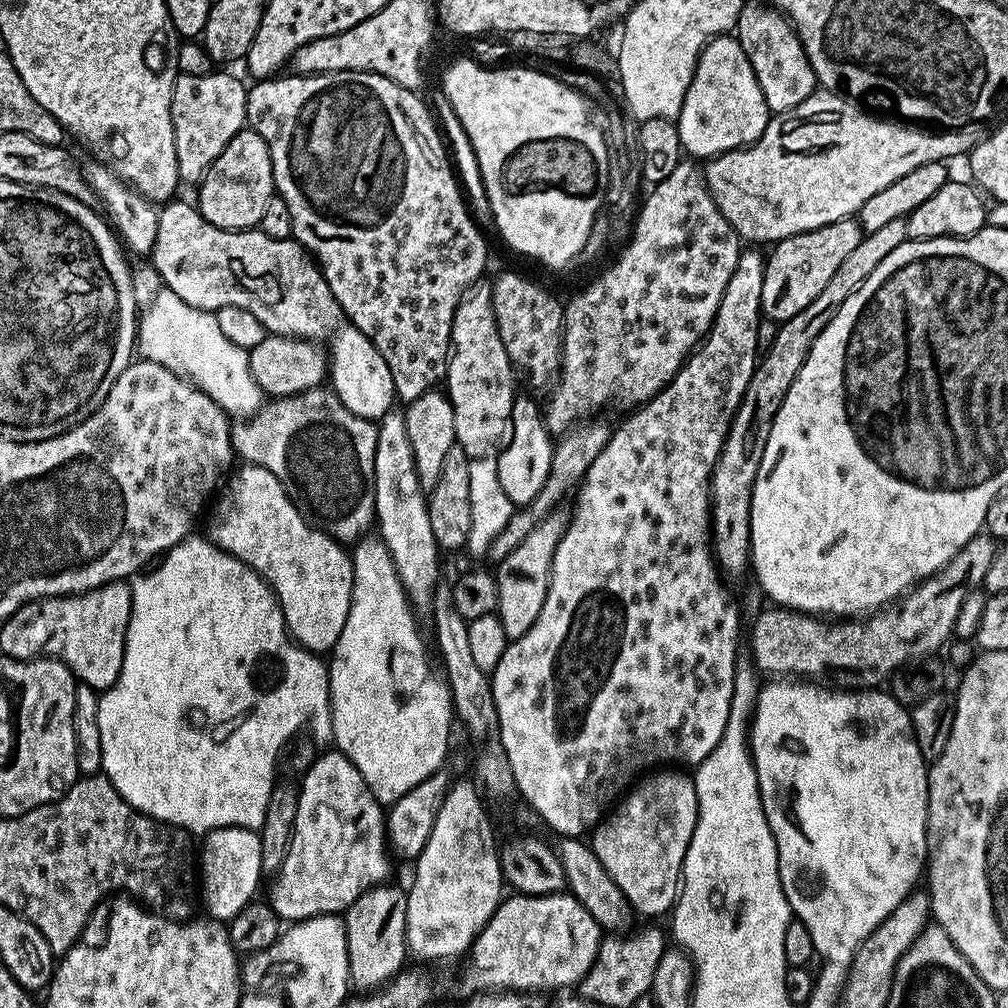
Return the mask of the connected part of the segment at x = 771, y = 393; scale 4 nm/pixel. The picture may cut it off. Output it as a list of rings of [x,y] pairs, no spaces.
[[[895,220],[888,223],[887,226],[882,226],[879,230],[865,234],[858,242],[857,248],[842,261],[842,266],[838,266],[838,271],[830,277],[830,282],[826,282],[825,288],[822,289],[822,294],[818,294],[818,298],[814,298],[814,302],[810,302],[810,306],[806,306],[806,310],[801,310],[799,314],[794,314],[794,318],[783,321],[777,327],[780,329],[777,330],[776,337],[773,338],[772,345],[768,348],[768,353],[766,353],[766,348],[763,355],[759,357],[754,374],[746,386],[746,394],[742,398],[738,410],[732,416],[732,425],[728,428],[724,445],[718,454],[718,462],[712,471],[712,481],[708,487],[710,543],[719,571],[729,581],[731,581],[730,579],[740,580],[744,575],[746,577],[749,575],[750,498],[752,497],[754,478],[758,474],[758,466],[762,462],[762,450],[766,446],[766,438],[770,438],[770,426],[774,422],[774,418],[778,414],[778,410],[782,406],[782,402],[786,398],[794,378],[798,378],[798,370],[802,370],[802,366],[810,354],[810,346],[814,346],[818,334],[822,334],[822,330],[826,330],[830,318],[834,318],[834,314],[838,314],[842,302],[846,302],[846,298],[850,298],[850,294],[854,294],[854,290],[858,290],[858,286],[862,286],[862,282],[866,282],[866,278],[870,278],[872,271],[878,267],[878,262],[885,260],[886,254],[891,254],[893,250],[898,250],[898,246],[902,246],[902,242],[905,239],[906,224],[904,220]]]

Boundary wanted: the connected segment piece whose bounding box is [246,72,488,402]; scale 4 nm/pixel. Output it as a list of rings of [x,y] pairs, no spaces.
[[[327,72],[321,76],[281,75],[253,83],[248,88],[247,127],[264,139],[270,150],[272,163],[272,182],[278,195],[290,206],[292,236],[296,243],[308,249],[320,266],[320,272],[326,278],[334,298],[340,303],[340,309],[352,325],[386,358],[390,374],[394,378],[396,400],[411,402],[422,394],[433,391],[436,384],[448,375],[448,358],[452,351],[452,323],[461,300],[466,293],[481,279],[484,267],[488,264],[488,244],[482,233],[476,229],[464,200],[460,197],[460,188],[456,185],[456,176],[448,165],[448,156],[444,153],[444,144],[436,133],[436,124],[428,113],[428,108],[416,97],[410,88],[403,88],[390,78],[373,72]]]

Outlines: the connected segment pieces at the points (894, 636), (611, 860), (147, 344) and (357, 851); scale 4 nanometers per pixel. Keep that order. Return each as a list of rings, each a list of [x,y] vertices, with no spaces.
[[[977,534],[975,536],[972,536],[970,538],[970,542],[966,542],[966,546],[962,546],[962,550],[958,550],[958,554],[953,558],[953,560],[951,560],[951,562],[946,567],[938,569],[938,571],[936,571],[936,573],[933,574],[933,576],[927,576],[927,578],[925,580],[920,581],[920,583],[915,585],[915,587],[913,587],[911,590],[905,592],[902,599],[895,606],[885,606],[885,607],[881,608],[880,611],[871,613],[871,615],[869,615],[867,618],[840,618],[840,619],[837,619],[835,622],[829,622],[827,619],[824,619],[824,618],[821,618],[818,616],[809,616],[807,612],[794,612],[794,611],[792,611],[791,608],[781,608],[779,606],[768,606],[768,609],[766,609],[765,612],[760,612],[757,614],[756,621],[754,621],[752,624],[752,633],[750,633],[749,636],[747,633],[746,644],[747,644],[747,640],[748,640],[749,646],[752,647],[752,649],[750,649],[750,655],[751,655],[752,659],[755,661],[757,669],[759,669],[759,671],[764,674],[767,674],[767,672],[777,672],[777,674],[780,675],[777,677],[780,677],[780,678],[811,678],[813,681],[816,681],[816,682],[827,682],[829,685],[835,686],[841,690],[876,690],[876,689],[879,689],[881,687],[881,685],[883,685],[880,683],[882,683],[883,680],[885,683],[885,681],[887,681],[889,679],[889,677],[891,677],[892,673],[900,671],[901,668],[911,665],[913,662],[923,661],[923,660],[920,660],[923,658],[923,656],[929,655],[928,657],[931,657],[933,654],[936,654],[936,653],[931,654],[931,652],[938,651],[939,648],[942,647],[943,644],[947,642],[947,640],[951,641],[953,639],[952,631],[954,630],[954,618],[958,618],[958,609],[961,608],[961,606],[962,606],[962,598],[966,598],[966,594],[970,594],[971,592],[973,592],[973,590],[977,586],[983,585],[984,575],[986,574],[986,570],[990,570],[990,562],[996,556],[997,547],[998,547],[997,541],[995,539],[993,539],[993,537],[991,537],[987,534]]]
[[[653,771],[649,775],[653,776],[649,780],[641,779],[601,819],[591,833],[590,843],[598,862],[602,862],[606,874],[610,874],[610,878],[614,878],[614,882],[618,882],[618,890],[622,890],[622,894],[628,899],[628,905],[632,907],[633,913],[640,915],[641,912],[644,916],[660,916],[664,912],[665,915],[671,913],[676,903],[684,871],[686,850],[690,846],[690,838],[694,834],[694,826],[698,818],[696,781],[689,773],[687,776],[684,772],[687,771]]]
[[[171,287],[161,289],[149,302],[148,309],[139,313],[136,330],[139,355],[192,381],[229,415],[252,417],[262,406],[262,393],[250,370],[249,353],[223,336],[215,311],[195,308],[182,302],[182,298],[178,298]]]
[[[331,750],[332,752],[324,752],[308,769],[304,772],[304,781],[299,781],[299,796],[297,798],[297,816],[294,818],[292,826],[292,834],[288,842],[288,852],[285,854],[284,861],[280,866],[280,871],[276,873],[271,881],[272,889],[266,896],[267,903],[271,904],[272,909],[280,915],[281,921],[295,922],[297,920],[308,920],[311,916],[331,916],[333,914],[347,913],[348,907],[353,904],[359,896],[366,890],[376,887],[378,884],[385,883],[389,879],[388,876],[388,856],[390,857],[390,849],[388,847],[388,837],[386,835],[386,812],[385,809],[374,798],[374,794],[366,786],[366,782],[362,778],[362,774],[358,774],[358,770],[351,762],[343,756],[339,750]]]

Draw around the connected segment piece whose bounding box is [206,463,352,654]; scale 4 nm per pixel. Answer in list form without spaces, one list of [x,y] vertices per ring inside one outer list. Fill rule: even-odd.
[[[250,463],[240,467],[227,477],[226,487],[211,505],[212,517],[208,520],[207,539],[223,552],[230,553],[253,568],[269,584],[280,604],[284,624],[301,648],[307,648],[313,654],[331,653],[342,634],[342,626],[346,626],[346,618],[352,605],[352,557],[332,537],[312,527],[304,519],[286,494],[282,482],[278,482],[278,478],[270,474],[270,470]]]

